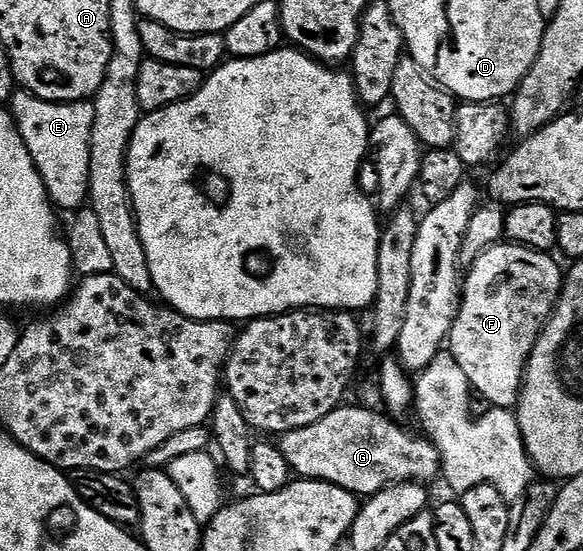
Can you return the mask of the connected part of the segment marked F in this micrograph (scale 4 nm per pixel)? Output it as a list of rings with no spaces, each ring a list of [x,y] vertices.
[[[504,241],[466,268],[449,350],[484,404],[511,409],[519,402],[527,362],[563,289],[564,268],[559,268],[558,258],[551,258],[555,257]]]

